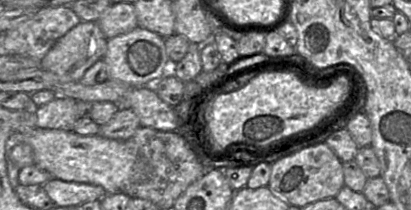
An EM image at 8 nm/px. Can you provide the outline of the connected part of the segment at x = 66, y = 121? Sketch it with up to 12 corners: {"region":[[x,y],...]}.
{"region":[[57,96],[36,109],[39,128],[73,131],[78,101]]}

